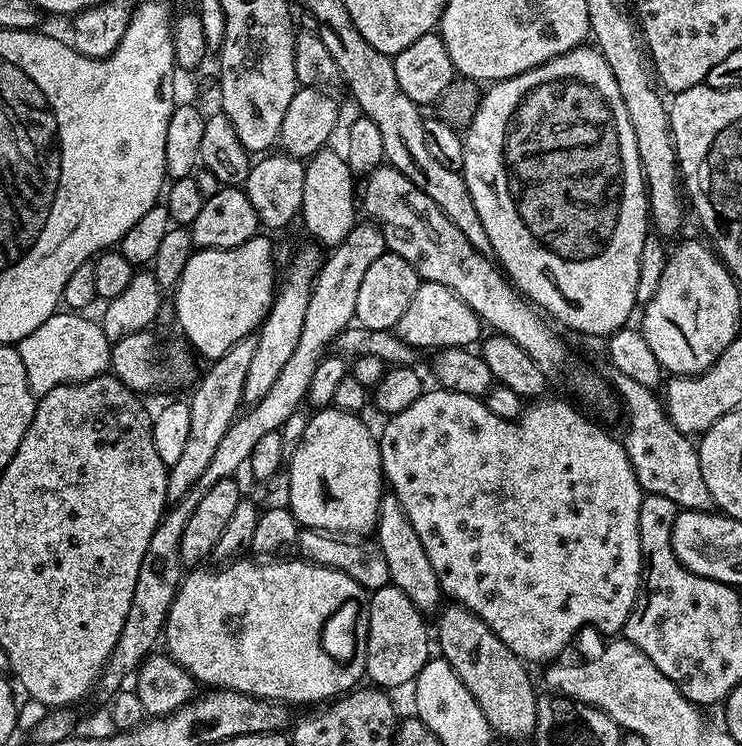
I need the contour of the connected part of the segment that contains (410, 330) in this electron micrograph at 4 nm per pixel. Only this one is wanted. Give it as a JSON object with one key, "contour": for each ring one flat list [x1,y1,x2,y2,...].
{"contour":[[426,280,418,286,414,298,410,298,410,306,406,306,402,318,398,318,394,331,398,338,402,338,402,342,414,346,417,350,471,349,472,343,481,339,480,328,482,329,480,316,474,314,474,310,470,310,470,306,466,306,466,302,462,302,462,298,454,294,454,290]]}

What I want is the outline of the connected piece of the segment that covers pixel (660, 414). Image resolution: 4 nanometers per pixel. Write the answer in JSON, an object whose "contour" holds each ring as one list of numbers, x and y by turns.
{"contour":[[613,371,611,375,611,387,619,403,624,403,624,416,628,419,622,443,641,489,647,494,662,494,662,498,670,498,670,502,674,502,680,510,713,511,712,495,706,487,706,478,702,478,697,445,670,422,661,397,653,389,618,371]]}

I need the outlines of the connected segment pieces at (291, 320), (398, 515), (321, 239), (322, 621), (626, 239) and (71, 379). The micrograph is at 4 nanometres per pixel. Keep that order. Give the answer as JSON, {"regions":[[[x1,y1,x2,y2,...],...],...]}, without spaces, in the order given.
{"regions":[[[309,245,302,247,297,252,290,264,286,281,283,279,279,285,276,297,272,302,272,309,258,330,255,354,253,361,250,362,249,373,246,374,246,382,243,383,242,402,245,405,253,406,269,393,278,374,282,372,283,366,286,366,291,355,294,354,295,347,298,346,312,287,320,272,324,257,317,245]],[[385,494,382,498,374,529,374,540,379,544,382,554,386,554,386,567,390,570,392,585,402,590,402,594,406,594,406,598,414,602,419,612,435,613,442,604,438,574,434,574,434,566,430,566,430,558,426,558,422,541,418,538,414,526,410,526,410,518,406,518,406,510,402,510,402,502,398,502,396,496]],[[321,150,311,157,306,164,306,178,302,186,302,206,300,207,300,216,304,220,304,228,313,236,311,238,317,245,331,250,339,246,350,233,352,228,358,223,356,208,358,212,358,184,355,184,354,173,349,166,347,159,336,152]],[[237,558,225,563,221,567,224,568,221,572,211,572,208,566,204,566,199,570,189,571,183,577,165,619,162,644,168,647,165,648,167,655,177,660,193,680,209,689,225,688,247,696,257,696,263,700,278,700,281,704,289,706,295,706,295,704,316,706,321,702,331,701,333,698,339,698,353,691,366,676,364,667,366,666,366,638,368,637,368,597,370,595,368,589,363,588,358,582,354,582,354,578,350,578,338,570,327,568,321,564,312,564,303,558,295,558,296,560,272,558,267,562,248,559]],[[581,46,542,66,526,70,514,78,497,80,489,88,492,89,485,96,483,93,479,97,476,113,468,121,466,131,463,133,462,175,470,190,470,198,474,198,474,210,478,210,478,218,482,218,486,238,490,238,491,255,498,261,508,280,541,313,547,314,557,325,565,324,566,327,573,328,584,336,608,338,631,321,628,319,632,316,632,307,637,307,635,290,638,283,639,259,643,243,650,235,648,193,644,171,638,158,638,142,634,138,634,126,630,126,630,114,626,114,626,102,622,102,618,82,614,82,614,70,606,66,606,58,600,53,599,48]],[[57,310,50,318,46,318,46,322,42,322,42,326,38,326,38,330,26,334,26,338,20,340,18,351,22,366,26,366,28,385,37,397,44,396,63,384,77,384,95,376,103,376,111,369,113,341,106,338,103,327,97,321,95,324,84,316,87,315,76,310]]]}

